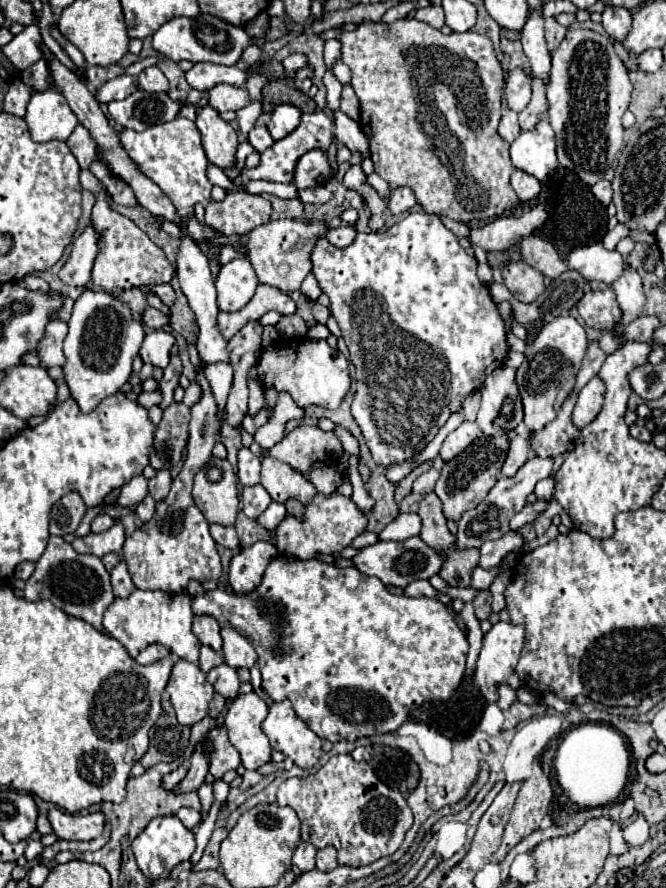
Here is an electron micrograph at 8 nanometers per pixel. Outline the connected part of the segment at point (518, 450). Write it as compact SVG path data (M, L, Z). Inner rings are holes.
M513 433L509 439L509 451L507 451L507 459L501 467L501 473L511 477L517 473L517 469L529 459L529 441L525 433Z

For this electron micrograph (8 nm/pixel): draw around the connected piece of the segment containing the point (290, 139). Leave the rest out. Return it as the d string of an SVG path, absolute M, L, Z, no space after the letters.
M315 111L315 113L303 113L301 123L293 133L287 137L275 141L267 151L261 153L261 163L253 169L247 169L247 179L267 179L267 181L277 181L277 183L291 183L293 179L293 169L297 159L311 151L311 149L321 149L327 151L327 147L333 141L333 121L325 111Z

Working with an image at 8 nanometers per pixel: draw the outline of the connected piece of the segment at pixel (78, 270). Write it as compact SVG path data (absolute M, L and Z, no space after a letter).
M87 227L75 241L71 255L63 269L59 271L59 279L73 287L85 287L91 281L91 267L97 255L97 239L99 235L93 227Z

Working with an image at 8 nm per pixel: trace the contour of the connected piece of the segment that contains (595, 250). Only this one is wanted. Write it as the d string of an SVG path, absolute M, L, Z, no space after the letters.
M603 243L579 247L571 251L567 261L569 267L579 271L587 281L597 279L607 285L611 285L615 279L619 279L619 275L623 275L623 265L625 265L623 255L605 249Z

